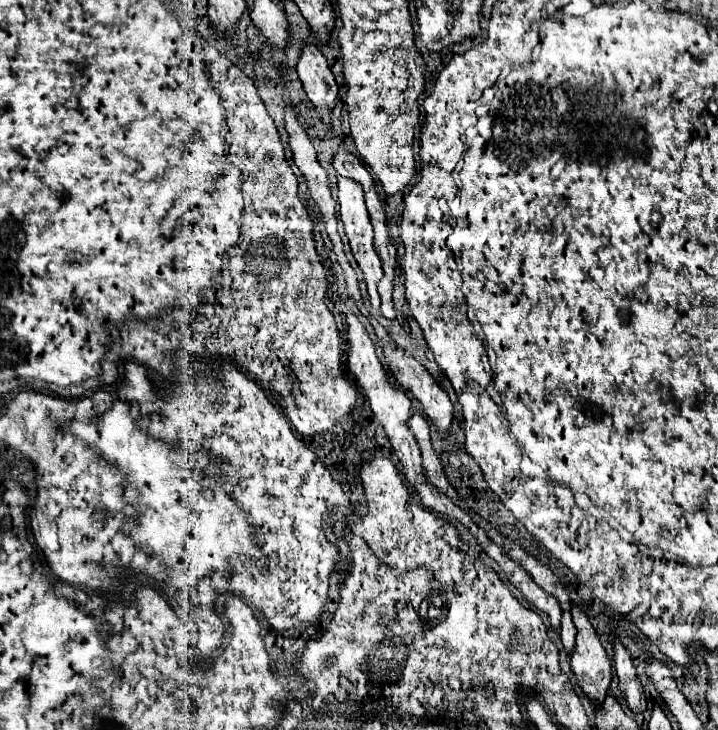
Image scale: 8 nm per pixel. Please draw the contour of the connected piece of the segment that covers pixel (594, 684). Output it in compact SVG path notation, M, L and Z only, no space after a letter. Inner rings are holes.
M573 608L573 622L577 626L575 650L571 654L571 668L579 680L583 692L593 700L601 702L609 692L611 682L611 660L599 642L595 628L581 608Z

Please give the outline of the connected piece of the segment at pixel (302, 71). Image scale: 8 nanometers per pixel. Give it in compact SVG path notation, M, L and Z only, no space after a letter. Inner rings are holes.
M307 42L301 48L301 56L297 60L295 70L299 74L299 80L303 82L307 98L313 102L323 122L329 122L329 112L335 106L339 88L335 84L327 58L315 44Z

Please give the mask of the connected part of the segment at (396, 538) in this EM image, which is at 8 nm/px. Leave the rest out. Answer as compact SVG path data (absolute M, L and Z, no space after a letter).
M373 454L371 460L361 466L359 476L365 488L369 514L361 520L361 524L353 524L351 530L373 546L373 550L381 554L383 562L401 562L405 568L419 568L431 558L429 538L435 530L439 530L437 516L423 508L417 490L401 480L397 468L387 456Z

